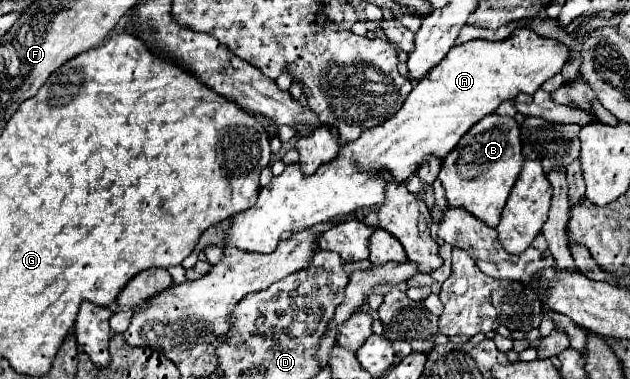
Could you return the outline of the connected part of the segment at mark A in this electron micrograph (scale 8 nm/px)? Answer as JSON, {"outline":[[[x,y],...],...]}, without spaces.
{"outline":[[[517,28],[507,40],[501,40],[501,42],[471,40],[471,42],[453,46],[449,54],[443,58],[443,62],[435,66],[425,78],[421,78],[413,86],[405,104],[393,118],[389,118],[387,122],[375,128],[365,130],[355,142],[343,144],[337,158],[321,166],[313,176],[303,176],[297,164],[287,166],[281,176],[273,176],[273,180],[265,188],[261,188],[257,204],[233,216],[233,224],[227,230],[223,244],[237,246],[239,250],[245,250],[245,252],[269,254],[277,248],[283,232],[293,232],[293,230],[299,232],[313,224],[327,222],[339,216],[347,216],[359,208],[371,208],[371,206],[381,204],[385,200],[385,184],[387,184],[381,176],[383,172],[391,172],[397,184],[407,182],[407,178],[413,176],[419,170],[419,166],[427,162],[431,156],[443,160],[457,146],[461,136],[469,132],[469,128],[477,124],[481,118],[485,118],[487,114],[493,114],[501,106],[501,102],[513,100],[521,92],[533,94],[535,90],[539,90],[545,80],[561,72],[567,60],[569,60],[569,50],[563,42],[537,36],[529,28]]]}

